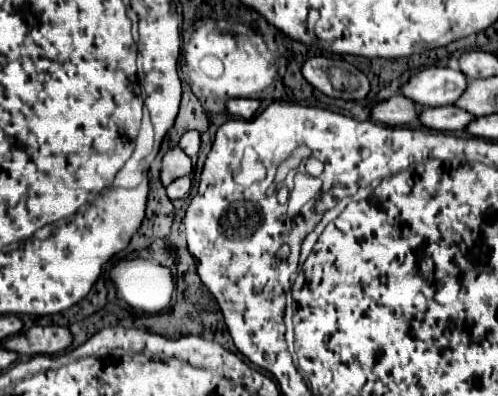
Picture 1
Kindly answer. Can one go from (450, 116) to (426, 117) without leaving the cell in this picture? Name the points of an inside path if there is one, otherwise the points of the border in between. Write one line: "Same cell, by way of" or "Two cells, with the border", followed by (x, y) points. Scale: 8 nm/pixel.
Same cell, by way of (438, 113)

